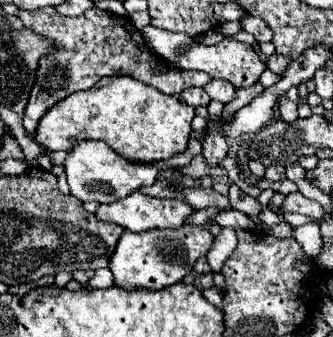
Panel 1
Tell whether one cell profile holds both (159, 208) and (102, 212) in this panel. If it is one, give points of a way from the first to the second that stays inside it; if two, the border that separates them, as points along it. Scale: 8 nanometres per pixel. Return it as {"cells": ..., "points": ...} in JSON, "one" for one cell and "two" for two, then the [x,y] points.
{"cells":"one","points":[[153,218]]}

